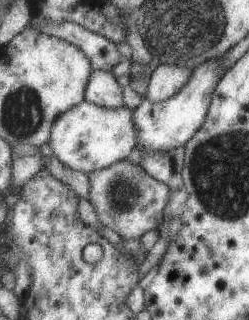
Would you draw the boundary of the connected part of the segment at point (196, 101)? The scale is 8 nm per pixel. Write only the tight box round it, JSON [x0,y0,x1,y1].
[133,56,226,151]

